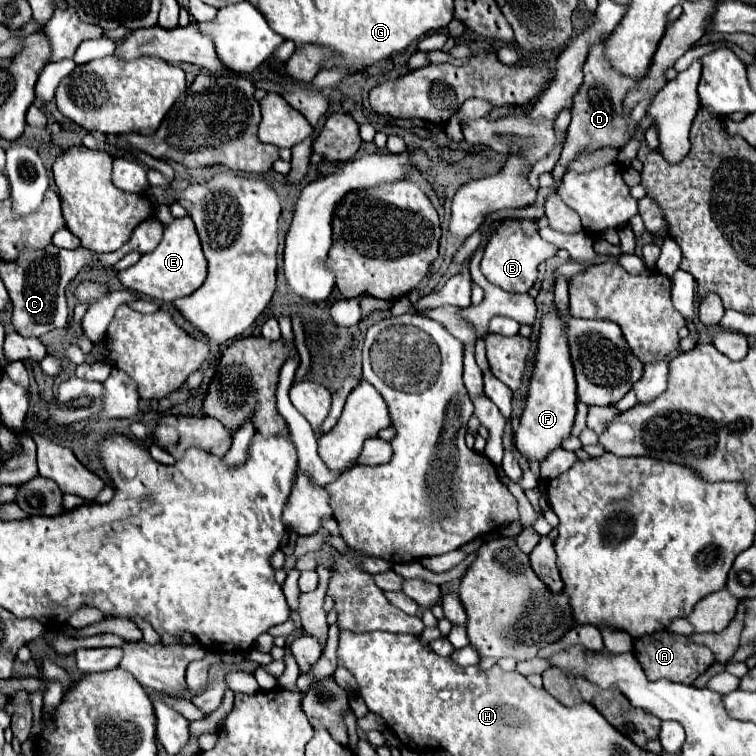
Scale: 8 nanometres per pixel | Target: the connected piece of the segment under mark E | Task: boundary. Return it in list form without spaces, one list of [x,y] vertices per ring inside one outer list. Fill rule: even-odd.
[[[174,219],[170,225],[166,225],[160,245],[152,253],[142,255],[136,265],[120,271],[118,277],[124,287],[162,301],[174,301],[194,293],[206,281],[206,257],[202,255],[200,239],[192,219]]]

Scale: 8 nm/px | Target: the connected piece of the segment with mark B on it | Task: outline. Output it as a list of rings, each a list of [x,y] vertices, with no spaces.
[[[506,219],[502,221],[502,225],[496,227],[496,231],[492,233],[486,249],[484,249],[484,257],[480,263],[480,271],[482,275],[494,283],[496,287],[510,291],[510,293],[526,293],[534,281],[536,281],[536,269],[542,261],[554,257],[556,247],[548,241],[544,241],[538,235],[536,229],[536,221],[528,221],[528,219]]]

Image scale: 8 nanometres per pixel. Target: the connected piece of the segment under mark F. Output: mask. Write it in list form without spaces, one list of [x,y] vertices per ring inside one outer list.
[[[558,309],[546,311],[542,317],[542,329],[538,339],[538,351],[534,361],[534,371],[528,385],[526,407],[520,417],[520,427],[514,433],[516,447],[526,455],[526,459],[542,461],[552,449],[560,447],[562,439],[570,435],[574,415],[576,415],[576,377],[570,363],[570,345],[566,339],[566,319]]]

